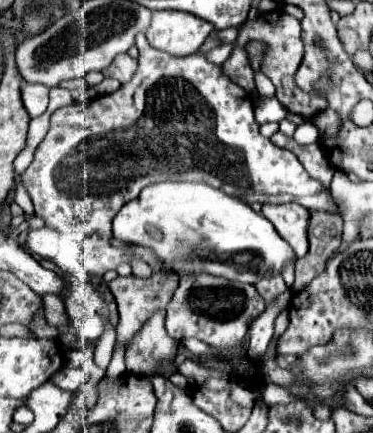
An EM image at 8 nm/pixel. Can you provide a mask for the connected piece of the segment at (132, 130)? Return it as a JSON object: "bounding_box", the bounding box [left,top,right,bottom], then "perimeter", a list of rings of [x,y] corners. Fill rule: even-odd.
{"bounding_box":[21,35,343,275],"perimeter":[[[137,35],[135,37],[135,43],[137,43],[137,49],[139,49],[139,67],[133,75],[133,79],[125,85],[121,85],[117,91],[109,93],[109,95],[103,95],[91,103],[73,103],[73,105],[67,105],[67,107],[61,107],[57,109],[53,115],[51,115],[51,127],[45,135],[45,139],[39,143],[39,147],[35,149],[35,155],[33,155],[33,161],[31,165],[27,167],[27,171],[21,175],[21,181],[25,183],[31,199],[33,199],[33,207],[35,207],[35,213],[39,217],[43,217],[43,221],[47,227],[55,229],[59,233],[59,245],[61,245],[61,257],[69,263],[69,269],[73,269],[76,262],[83,262],[83,265],[91,275],[103,275],[107,273],[109,269],[117,269],[119,263],[131,263],[131,259],[143,259],[153,271],[157,269],[157,257],[153,255],[153,251],[149,251],[147,247],[135,247],[133,243],[129,243],[127,249],[117,249],[111,245],[111,221],[113,217],[117,215],[117,211],[129,203],[131,199],[135,199],[141,189],[145,189],[147,185],[153,185],[153,183],[161,183],[161,181],[195,181],[195,183],[209,183],[211,187],[217,187],[241,201],[249,199],[249,195],[261,195],[261,199],[265,199],[265,205],[281,205],[281,203],[299,203],[303,205],[305,209],[309,211],[325,211],[325,213],[333,213],[333,215],[343,215],[341,213],[341,207],[337,203],[337,199],[331,195],[331,189],[329,187],[323,187],[319,181],[315,181],[313,177],[309,177],[303,169],[303,165],[295,159],[295,155],[287,149],[281,149],[281,147],[275,147],[269,139],[265,139],[261,133],[259,133],[259,123],[255,121],[255,115],[253,115],[253,103],[251,103],[251,97],[241,89],[237,87],[233,81],[229,81],[225,75],[223,75],[223,69],[209,63],[205,57],[203,57],[203,51],[209,51],[211,49],[211,35],[207,37],[207,41],[203,43],[201,47],[201,53],[195,53],[195,55],[187,55],[187,57],[173,57],[173,55],[165,55],[163,51],[155,51],[155,47],[149,47],[149,41],[145,39],[145,35]],[[301,173],[305,173],[307,177],[307,183],[301,185],[297,183]]]}

